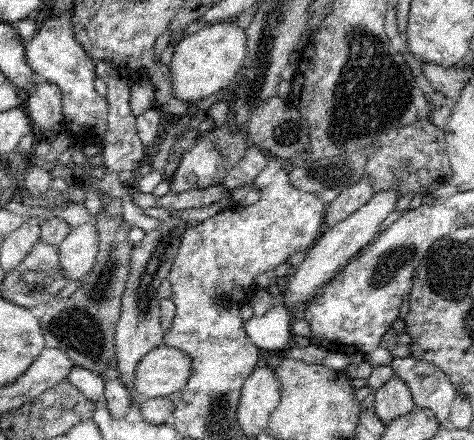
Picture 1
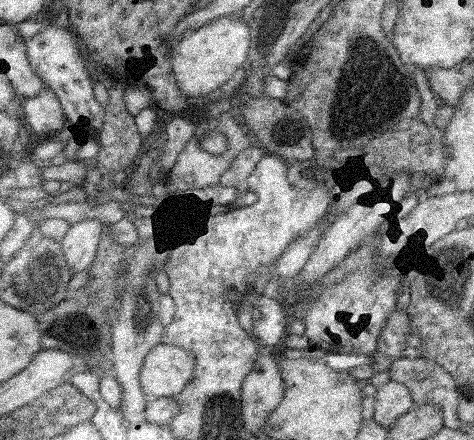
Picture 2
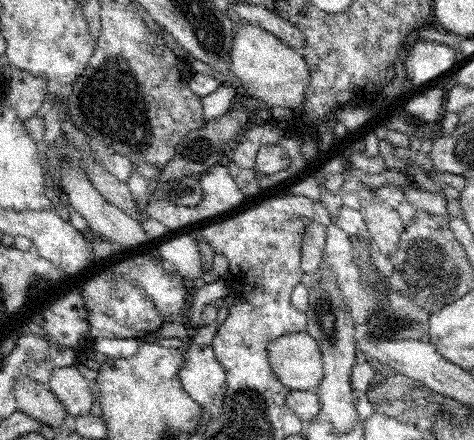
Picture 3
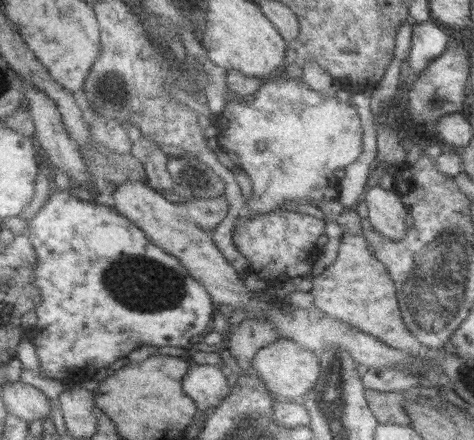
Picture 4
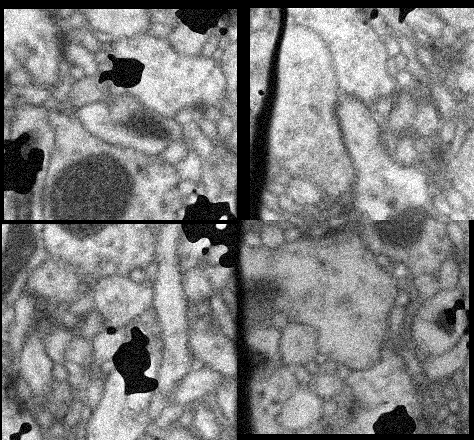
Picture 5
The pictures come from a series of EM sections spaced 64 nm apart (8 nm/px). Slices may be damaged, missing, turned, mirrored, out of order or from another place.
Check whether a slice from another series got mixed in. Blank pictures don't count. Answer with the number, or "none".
5

